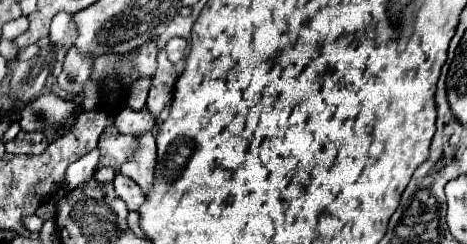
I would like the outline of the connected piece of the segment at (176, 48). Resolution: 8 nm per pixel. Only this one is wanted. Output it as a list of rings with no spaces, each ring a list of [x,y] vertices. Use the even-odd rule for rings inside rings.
[[[170,38],[166,44],[166,52],[168,52],[168,60],[176,64],[186,54],[186,40],[184,38]]]

